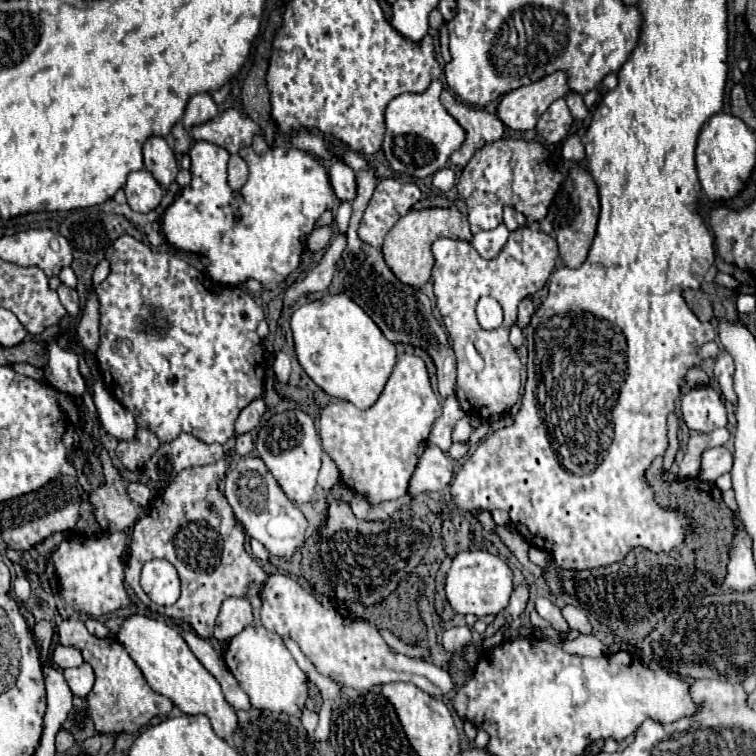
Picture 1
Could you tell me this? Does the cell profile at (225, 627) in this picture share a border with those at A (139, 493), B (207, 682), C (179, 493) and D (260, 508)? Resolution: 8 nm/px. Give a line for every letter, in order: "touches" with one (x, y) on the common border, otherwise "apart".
A: apart
B: apart
C: touches (220, 607)
D: apart

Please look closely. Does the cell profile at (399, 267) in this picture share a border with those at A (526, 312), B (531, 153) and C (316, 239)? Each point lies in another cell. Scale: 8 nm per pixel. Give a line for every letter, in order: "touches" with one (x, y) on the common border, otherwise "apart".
A: apart
B: touches (468, 225)
C: apart

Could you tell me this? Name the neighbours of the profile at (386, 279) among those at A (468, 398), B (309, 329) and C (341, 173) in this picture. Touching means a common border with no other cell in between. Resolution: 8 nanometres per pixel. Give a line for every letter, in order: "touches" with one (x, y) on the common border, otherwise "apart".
A: touches (453, 352)
B: touches (369, 316)
C: touches (356, 187)

